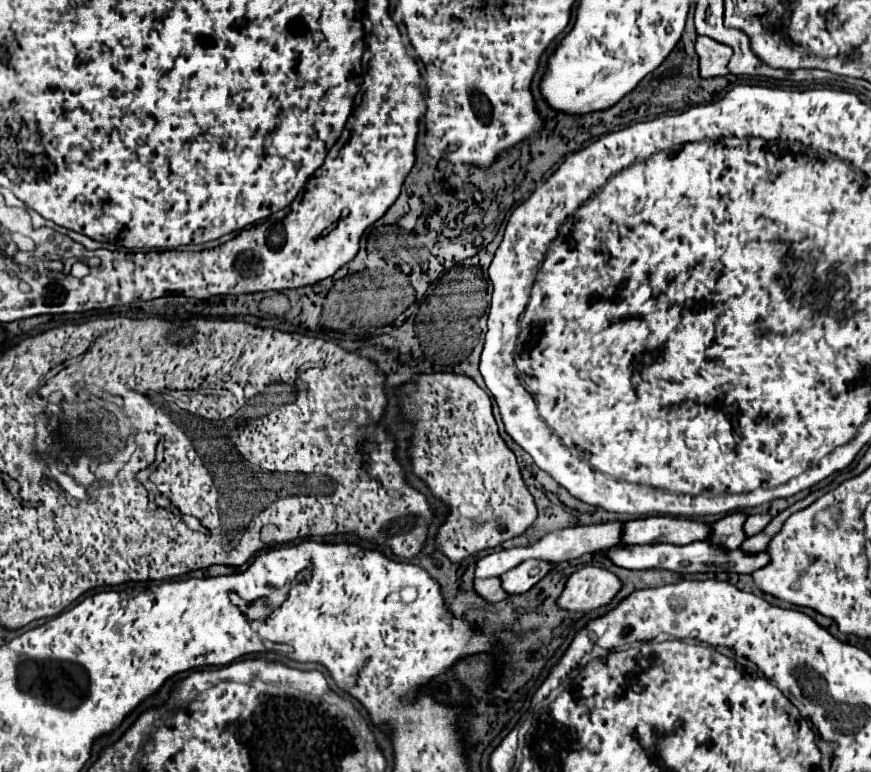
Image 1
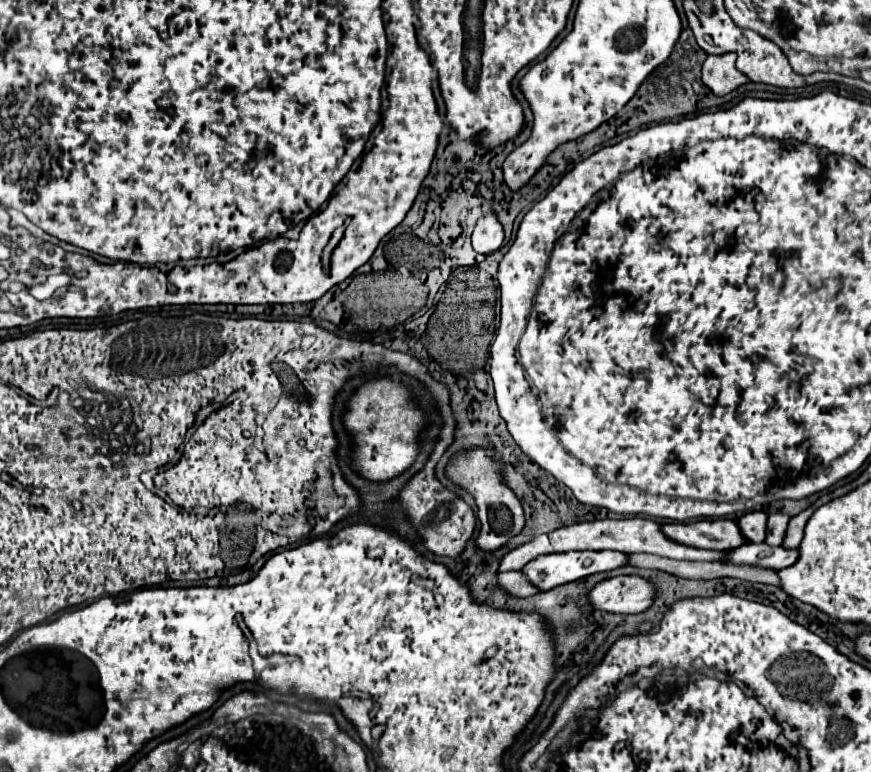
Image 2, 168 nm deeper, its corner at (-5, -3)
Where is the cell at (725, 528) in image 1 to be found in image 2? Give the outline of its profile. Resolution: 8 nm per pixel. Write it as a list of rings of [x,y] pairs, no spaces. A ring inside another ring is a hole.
[[[750,511],[738,519],[740,533],[742,533],[742,537],[746,537],[748,543],[762,543],[764,541],[766,517],[768,515],[764,511]]]

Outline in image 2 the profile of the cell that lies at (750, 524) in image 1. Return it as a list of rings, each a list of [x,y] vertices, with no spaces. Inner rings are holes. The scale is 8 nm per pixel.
[[[782,513],[770,515],[768,523],[766,523],[766,541],[764,543],[768,543],[768,545],[780,545],[782,539],[784,539],[784,531],[786,531],[788,521],[790,521],[788,515],[782,515]]]

